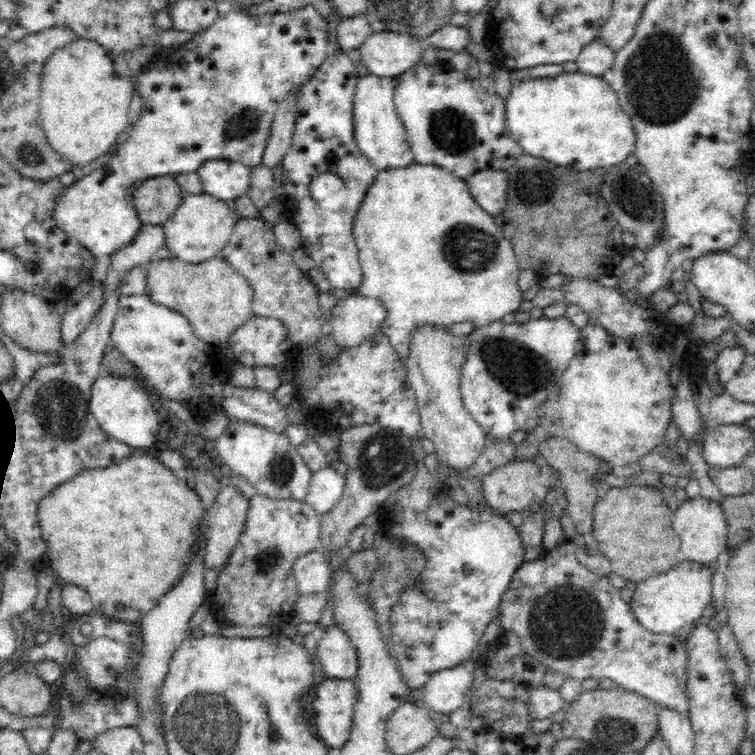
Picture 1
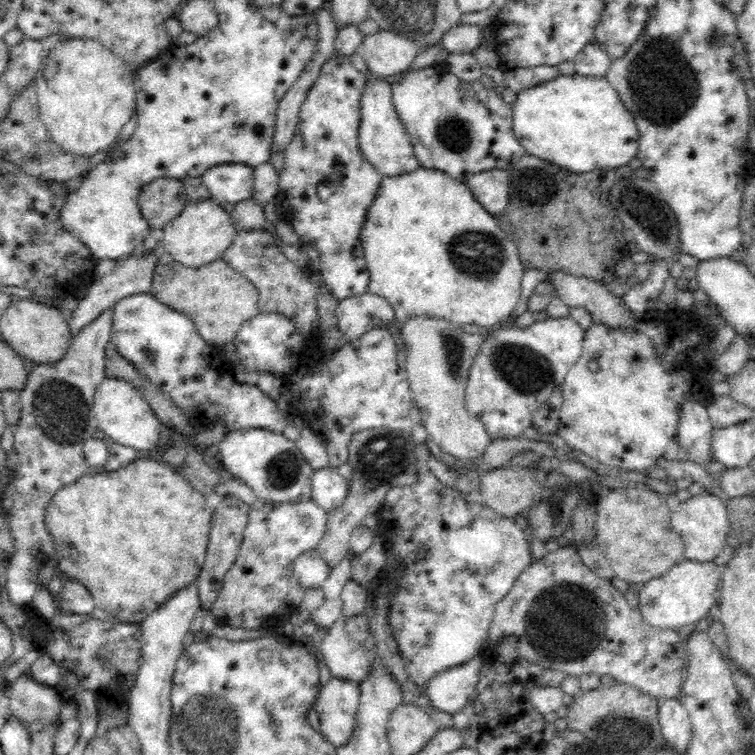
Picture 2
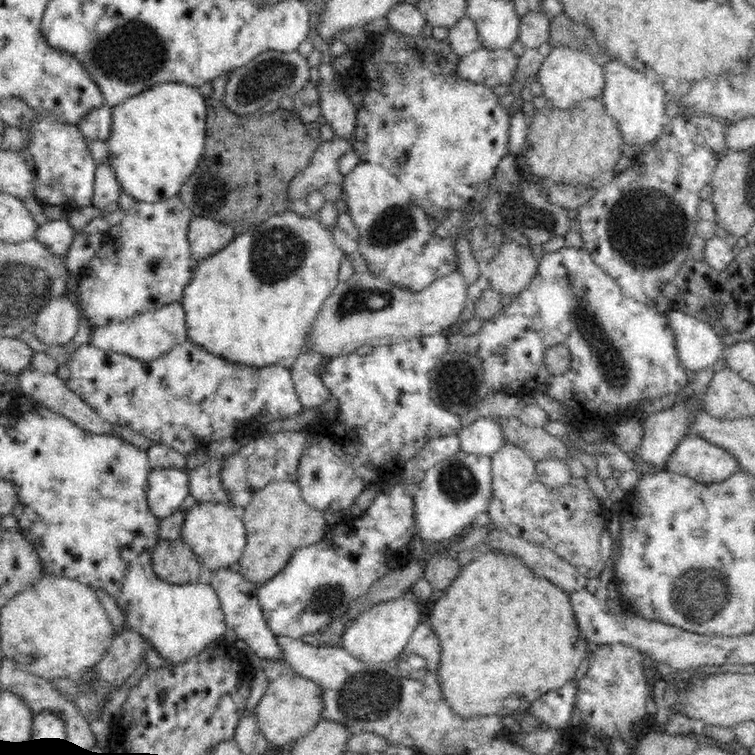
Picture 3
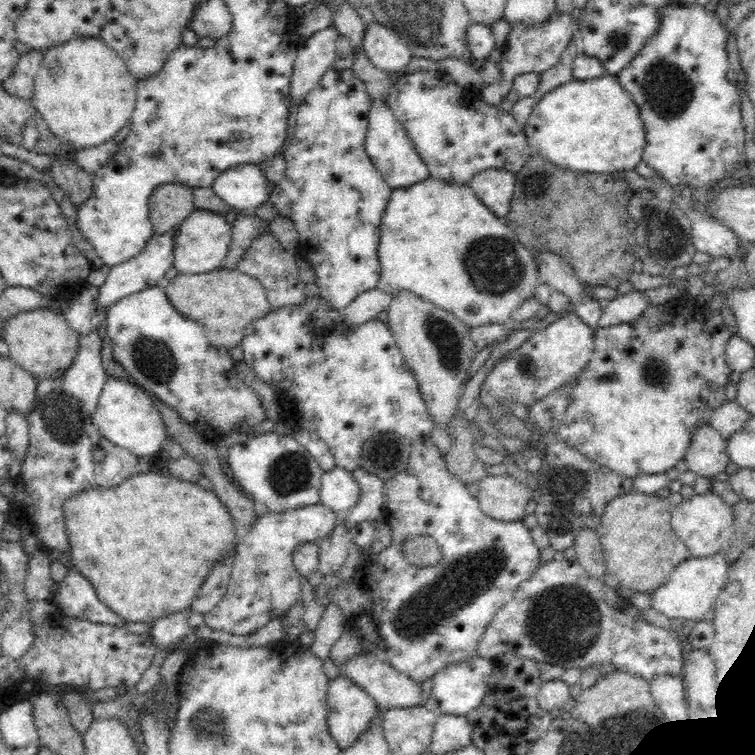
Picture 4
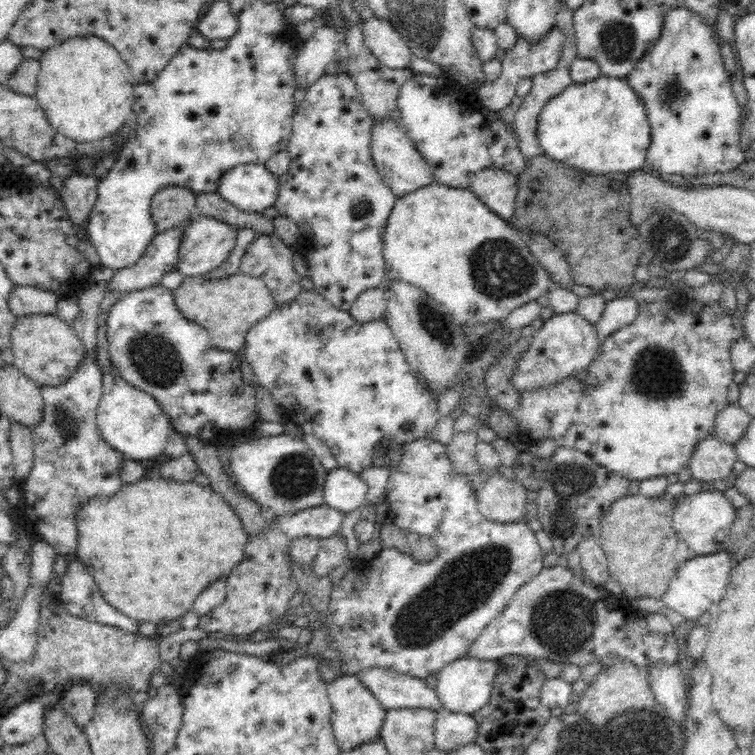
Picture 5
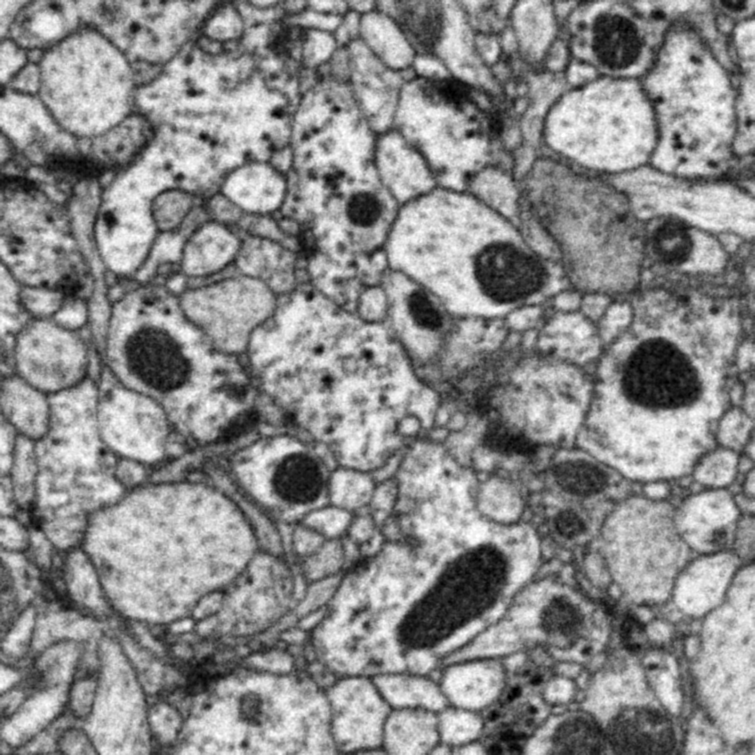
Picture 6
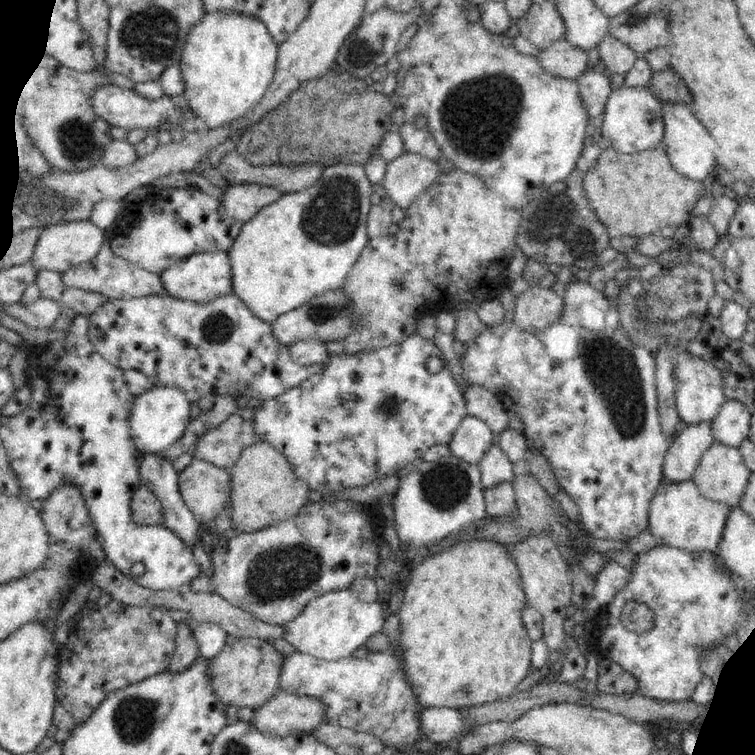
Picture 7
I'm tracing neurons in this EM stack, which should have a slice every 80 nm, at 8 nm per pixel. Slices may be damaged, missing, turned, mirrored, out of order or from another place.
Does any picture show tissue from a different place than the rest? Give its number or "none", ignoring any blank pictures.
none

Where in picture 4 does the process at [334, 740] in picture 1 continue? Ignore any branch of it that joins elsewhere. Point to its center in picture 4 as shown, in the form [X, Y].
[350, 709]

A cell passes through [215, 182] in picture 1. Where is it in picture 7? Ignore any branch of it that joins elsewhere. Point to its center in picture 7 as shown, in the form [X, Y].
[159, 417]

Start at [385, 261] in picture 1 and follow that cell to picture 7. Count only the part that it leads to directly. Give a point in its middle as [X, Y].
[303, 245]

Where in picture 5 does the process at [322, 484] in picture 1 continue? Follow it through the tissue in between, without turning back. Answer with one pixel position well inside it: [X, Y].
[344, 490]

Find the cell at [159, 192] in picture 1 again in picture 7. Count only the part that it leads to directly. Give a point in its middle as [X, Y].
[146, 509]

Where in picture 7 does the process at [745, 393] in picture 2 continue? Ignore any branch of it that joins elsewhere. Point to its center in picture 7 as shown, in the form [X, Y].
[542, 25]

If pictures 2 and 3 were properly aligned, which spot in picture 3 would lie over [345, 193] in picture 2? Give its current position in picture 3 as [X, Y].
[190, 383]

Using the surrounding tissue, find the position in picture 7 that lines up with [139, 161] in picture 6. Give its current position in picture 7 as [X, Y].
[89, 520]

